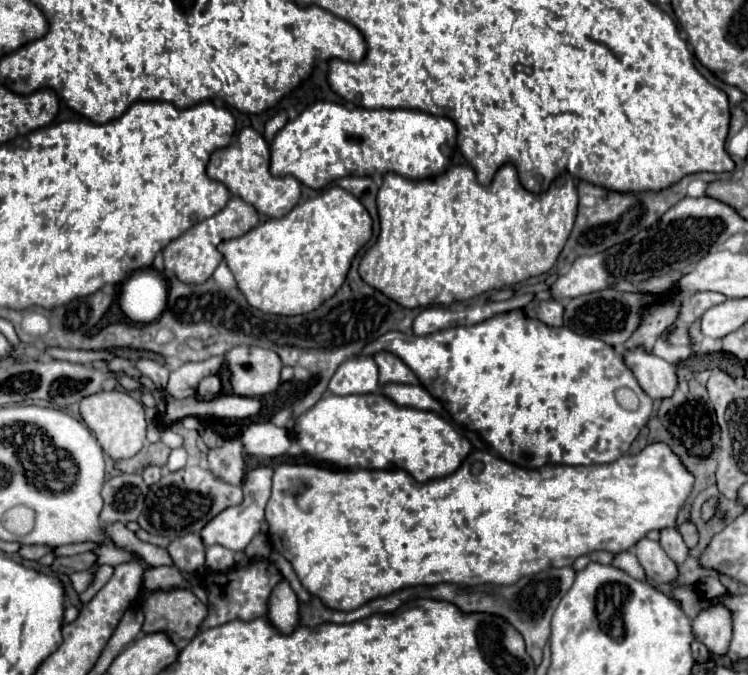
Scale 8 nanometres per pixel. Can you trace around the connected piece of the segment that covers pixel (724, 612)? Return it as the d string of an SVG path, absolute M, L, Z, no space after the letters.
M724 604L706 606L692 620L692 632L708 646L712 654L726 654L732 638L732 612Z

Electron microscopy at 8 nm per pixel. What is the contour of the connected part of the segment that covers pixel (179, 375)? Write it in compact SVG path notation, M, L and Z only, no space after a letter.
M214 356L210 360L204 360L204 362L188 362L188 364L182 364L180 368L172 370L170 372L170 380L168 380L168 394L172 398L190 398L196 388L198 388L198 382L208 376L208 374L214 374L220 370L222 366L222 358L220 356Z

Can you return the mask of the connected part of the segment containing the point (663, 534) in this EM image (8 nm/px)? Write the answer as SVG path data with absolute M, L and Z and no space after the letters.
M664 528L660 530L660 546L664 548L664 552L676 562L676 564L682 564L688 556L688 548L682 540L682 536L678 534L676 528Z

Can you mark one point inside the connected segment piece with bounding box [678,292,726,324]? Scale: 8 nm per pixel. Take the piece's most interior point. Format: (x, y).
(691, 309)

